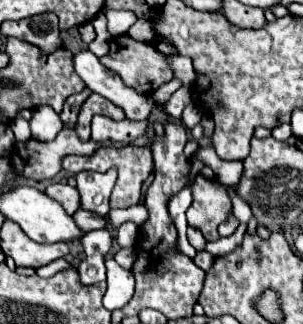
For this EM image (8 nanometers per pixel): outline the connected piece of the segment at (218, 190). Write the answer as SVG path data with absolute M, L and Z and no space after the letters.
M197 175L193 183L193 203L187 209L187 221L197 227L207 241L219 239L217 227L229 219L233 211L229 187L217 179Z

